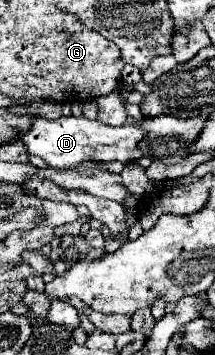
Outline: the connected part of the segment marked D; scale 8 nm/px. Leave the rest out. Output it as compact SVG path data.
M60 116L56 120L48 118L34 118L30 130L16 134L16 140L22 140L28 154L40 156L52 168L72 168L84 160L100 160L100 162L132 162L142 156L138 150L138 142L144 138L144 130L140 126L104 126L98 120L88 118L74 118L74 116Z

